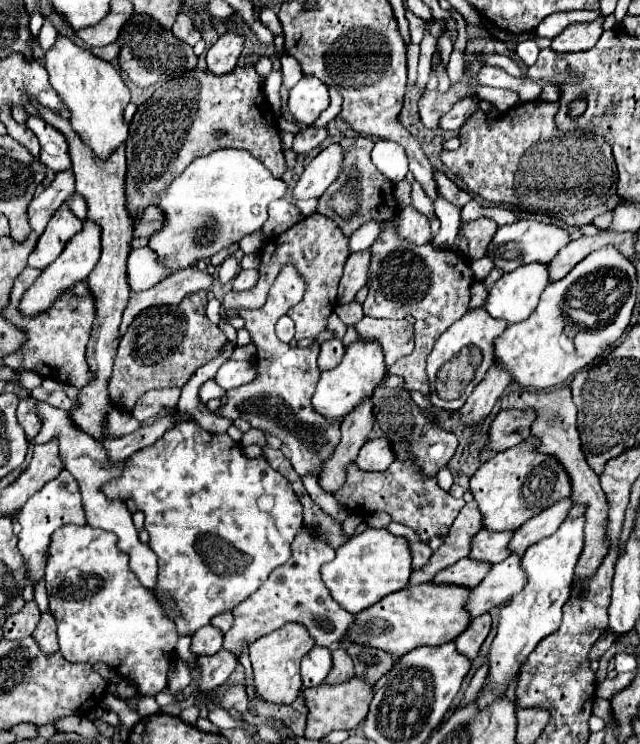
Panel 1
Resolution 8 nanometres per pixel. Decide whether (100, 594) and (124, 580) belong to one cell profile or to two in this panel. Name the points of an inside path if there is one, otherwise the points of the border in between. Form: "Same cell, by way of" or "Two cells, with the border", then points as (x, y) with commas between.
Same cell, by way of (114, 592)

